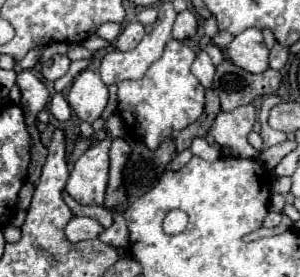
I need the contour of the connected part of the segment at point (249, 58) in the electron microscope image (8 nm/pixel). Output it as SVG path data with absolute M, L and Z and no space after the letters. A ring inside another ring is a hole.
M247 28L237 34L227 46L227 56L235 66L247 72L263 72L269 68L269 50L257 28Z

